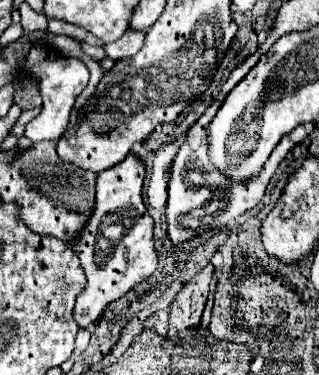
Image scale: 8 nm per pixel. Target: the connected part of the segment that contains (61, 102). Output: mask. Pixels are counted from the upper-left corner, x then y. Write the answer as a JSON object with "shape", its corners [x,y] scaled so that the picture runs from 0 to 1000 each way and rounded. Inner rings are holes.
{"shape":[[[100,123],[88,149],[75,149],[63,187],[69,187],[69,197],[94,203],[100,213],[119,213],[119,235],[125,235],[125,251],[138,267],[125,309],[85,331],[75,360],[103,381],[135,373],[182,373],[213,336],[213,309],[219,309],[219,293],[226,293],[238,261],[276,229],[276,181],[263,176],[254,155],[194,149],[188,139],[169,128],[163,133],[157,123]]]}

